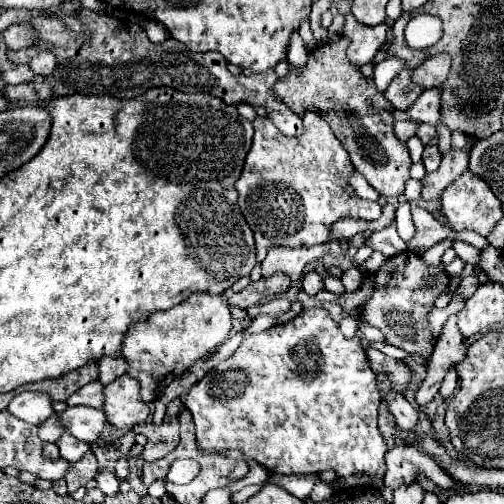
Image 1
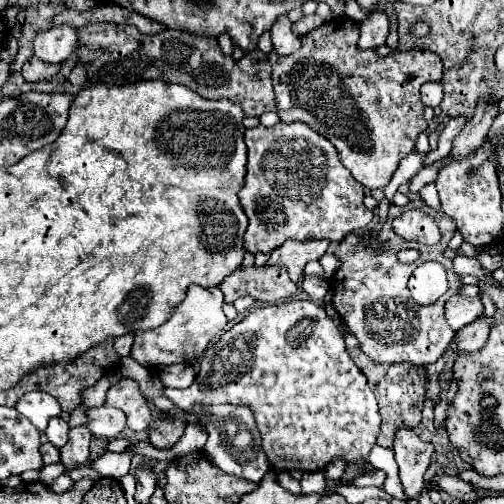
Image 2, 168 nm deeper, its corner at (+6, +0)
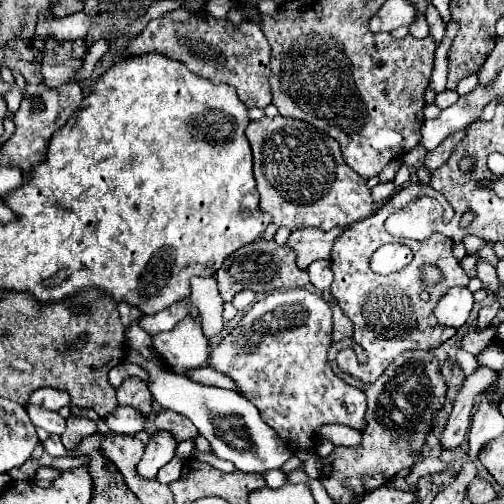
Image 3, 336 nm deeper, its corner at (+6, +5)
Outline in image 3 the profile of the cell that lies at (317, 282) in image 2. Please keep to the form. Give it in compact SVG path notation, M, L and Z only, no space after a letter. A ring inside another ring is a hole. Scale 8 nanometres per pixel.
M315 261L307 267L307 273L311 277L311 283L319 291L329 291L333 283L333 271L331 271L331 261Z

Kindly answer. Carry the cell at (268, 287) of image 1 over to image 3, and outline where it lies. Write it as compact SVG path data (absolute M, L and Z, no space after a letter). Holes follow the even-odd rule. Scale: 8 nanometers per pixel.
M259 239L255 243L237 249L223 261L221 269L215 273L223 301L231 301L233 295L243 289L251 289L255 293L267 293L273 289L293 289L309 285L309 275L307 271L301 271L297 267L295 257L297 255L293 253L291 247L277 245L273 239Z

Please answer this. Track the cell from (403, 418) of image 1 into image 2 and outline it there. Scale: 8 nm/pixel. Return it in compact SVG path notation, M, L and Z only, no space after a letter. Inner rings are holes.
M401 428L395 432L393 452L399 464L399 476L407 498L417 498L427 488L423 474L429 466L433 446L429 442L421 442L413 430Z

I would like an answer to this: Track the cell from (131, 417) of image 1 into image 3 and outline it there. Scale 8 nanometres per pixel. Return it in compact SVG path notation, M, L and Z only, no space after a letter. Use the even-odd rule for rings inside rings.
M129 377L121 383L121 387L117 389L117 399L119 405L129 405L133 409L141 409L145 415L151 413L151 403L153 403L153 395L147 389L147 383L139 377Z

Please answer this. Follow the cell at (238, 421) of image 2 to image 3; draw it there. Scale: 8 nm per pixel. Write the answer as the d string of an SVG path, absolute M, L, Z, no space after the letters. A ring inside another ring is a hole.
M133 349L127 351L125 359L147 371L149 391L163 409L173 409L191 419L193 425L199 429L199 433L209 439L213 453L221 459L231 461L239 471L265 473L269 469L281 469L283 463L289 457L293 457L293 449L283 439L277 437L277 433L261 419L257 407L243 395L197 383L187 375L177 375L171 369L165 369L163 365L145 359L141 353Z

